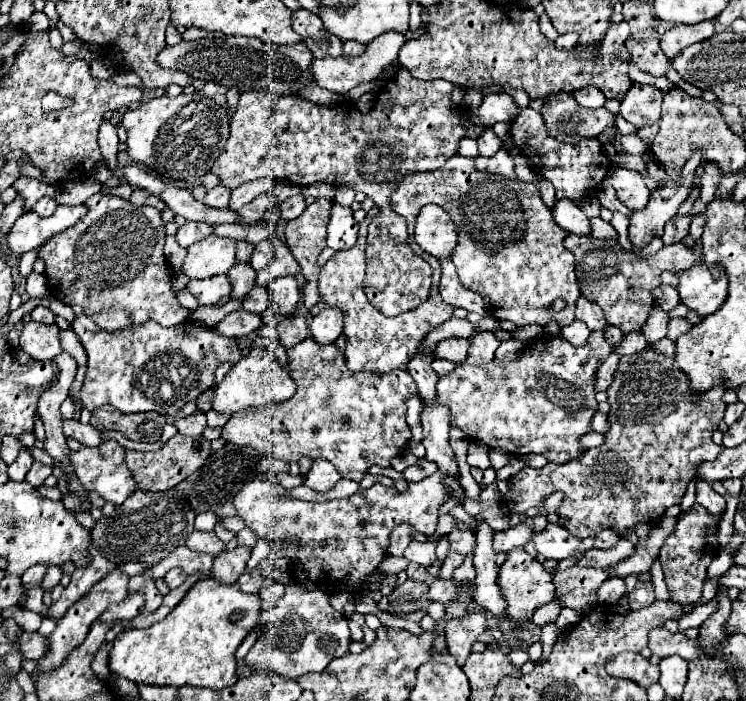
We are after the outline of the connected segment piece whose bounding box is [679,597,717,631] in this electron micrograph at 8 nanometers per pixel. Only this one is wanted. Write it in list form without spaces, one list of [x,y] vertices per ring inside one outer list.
[[[713,597],[713,601],[707,601],[705,605],[697,605],[691,613],[685,613],[679,619],[679,631],[687,631],[689,627],[699,627],[711,613],[717,611],[717,597]]]

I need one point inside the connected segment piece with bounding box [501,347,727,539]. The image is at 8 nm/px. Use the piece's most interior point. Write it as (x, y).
(658, 432)

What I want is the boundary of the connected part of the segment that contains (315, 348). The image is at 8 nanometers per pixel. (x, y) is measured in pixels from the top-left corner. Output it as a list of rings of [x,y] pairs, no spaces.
[[[313,337],[299,341],[299,345],[291,347],[287,355],[291,377],[295,377],[297,383],[297,393],[279,405],[249,407],[231,415],[231,419],[223,427],[223,439],[237,445],[251,445],[261,455],[271,455],[283,461],[299,461],[301,455],[309,455],[311,459],[323,457],[335,465],[341,477],[351,481],[361,481],[371,465],[391,467],[391,459],[401,455],[405,445],[411,441],[411,429],[405,421],[405,403],[409,397],[417,395],[411,375],[403,369],[389,373],[353,373],[347,369],[345,355],[335,343],[319,345],[313,341]]]

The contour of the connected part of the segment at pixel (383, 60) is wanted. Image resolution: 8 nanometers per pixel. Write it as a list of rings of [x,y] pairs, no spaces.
[[[389,31],[381,37],[377,37],[375,41],[371,41],[365,49],[363,55],[357,55],[357,57],[325,57],[325,59],[313,59],[313,65],[311,65],[311,73],[317,81],[319,87],[323,89],[329,89],[329,91],[335,91],[339,95],[345,95],[349,89],[353,89],[355,85],[361,85],[361,83],[369,83],[369,81],[375,81],[389,65],[393,65],[397,61],[397,55],[399,55],[399,49],[403,47],[403,43],[407,41],[405,33],[397,33],[397,31]]]

